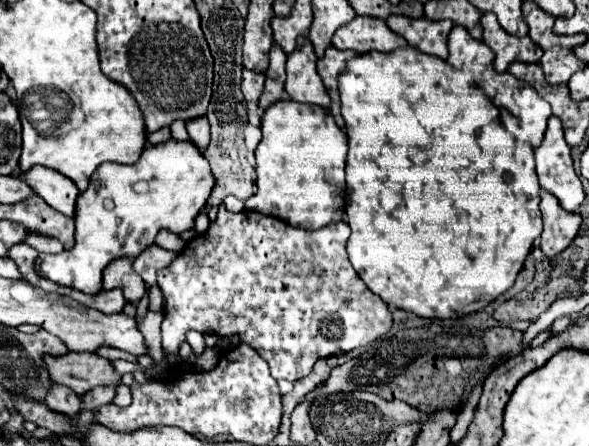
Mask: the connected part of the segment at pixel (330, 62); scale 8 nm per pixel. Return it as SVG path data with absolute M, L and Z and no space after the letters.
M334 47L326 49L326 55L322 59L318 59L318 75L322 77L322 83L332 99L332 105L330 105L330 111L334 115L334 121L340 129L346 129L344 127L344 117L340 113L340 93L338 93L338 75L346 69L346 63L350 59L354 59L356 53L342 53Z

